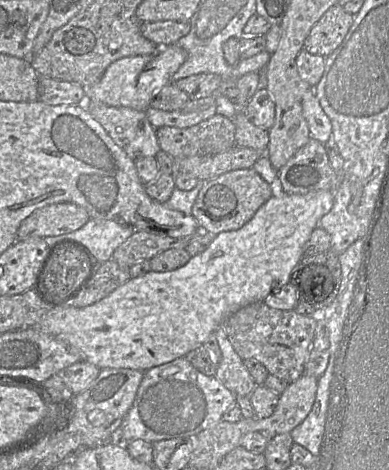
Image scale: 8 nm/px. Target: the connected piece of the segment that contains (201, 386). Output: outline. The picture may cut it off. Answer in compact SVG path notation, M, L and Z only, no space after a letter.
M185 357L153 367L144 372L133 405L120 427L113 433L112 442L144 440L153 444L162 440L195 437L222 420L223 414L236 404L235 396L215 376L202 374Z

